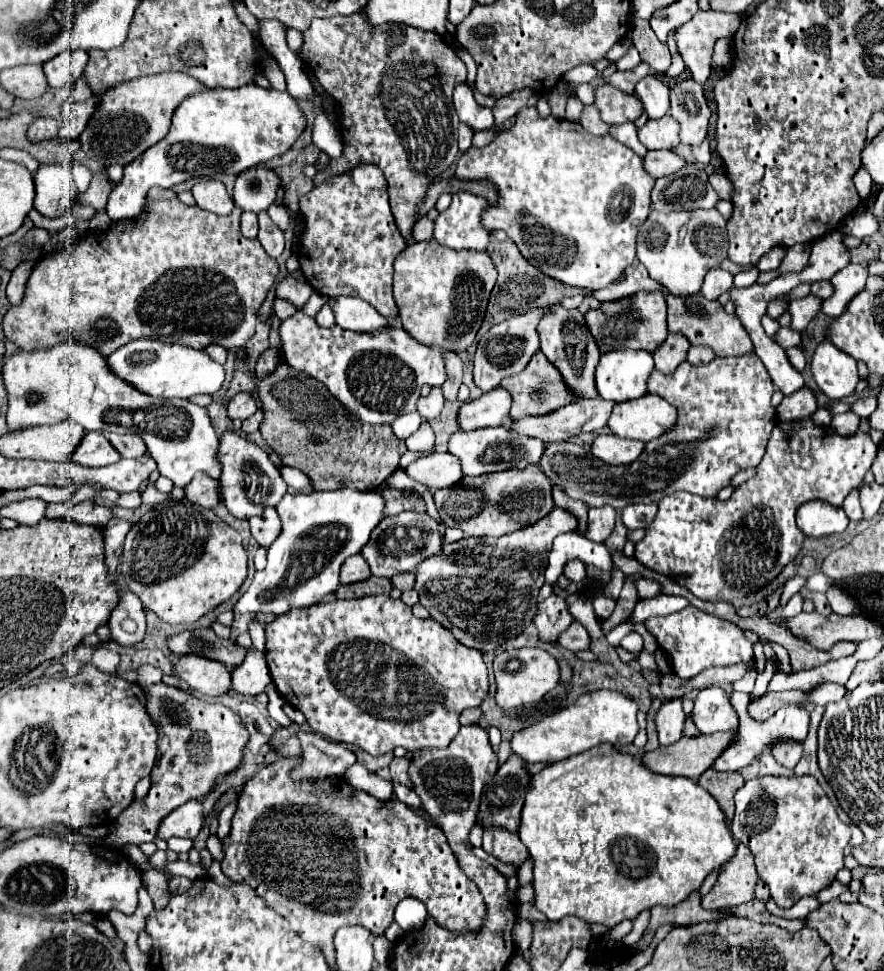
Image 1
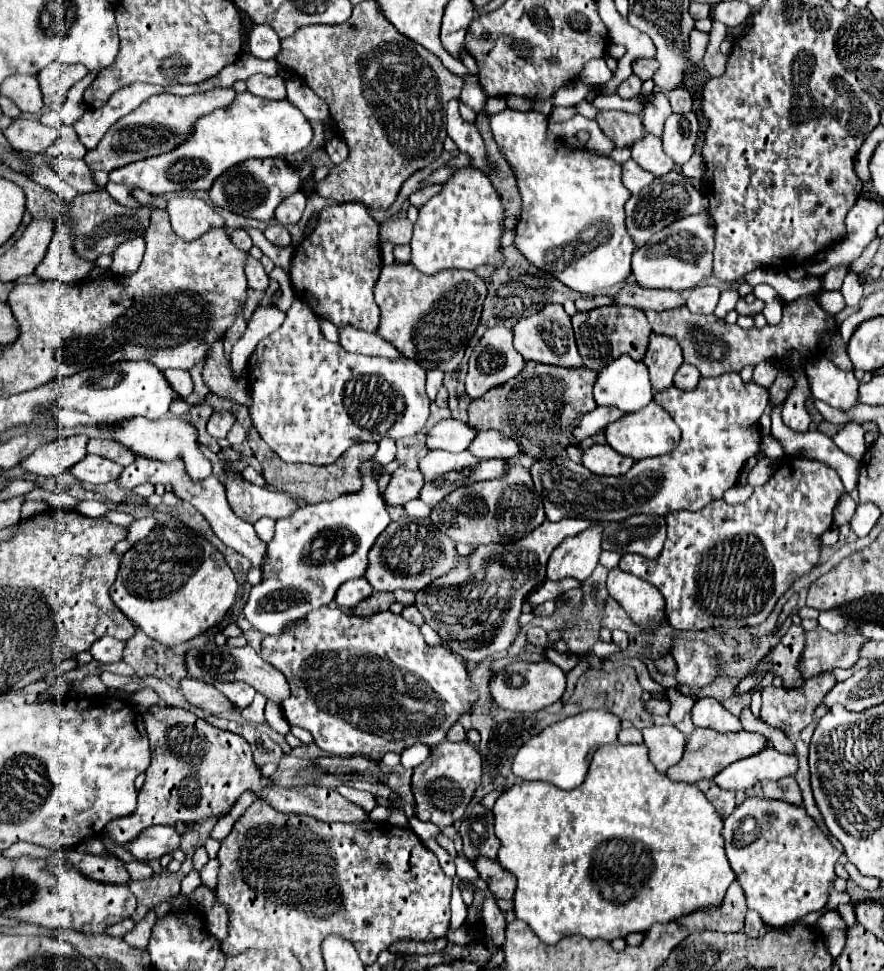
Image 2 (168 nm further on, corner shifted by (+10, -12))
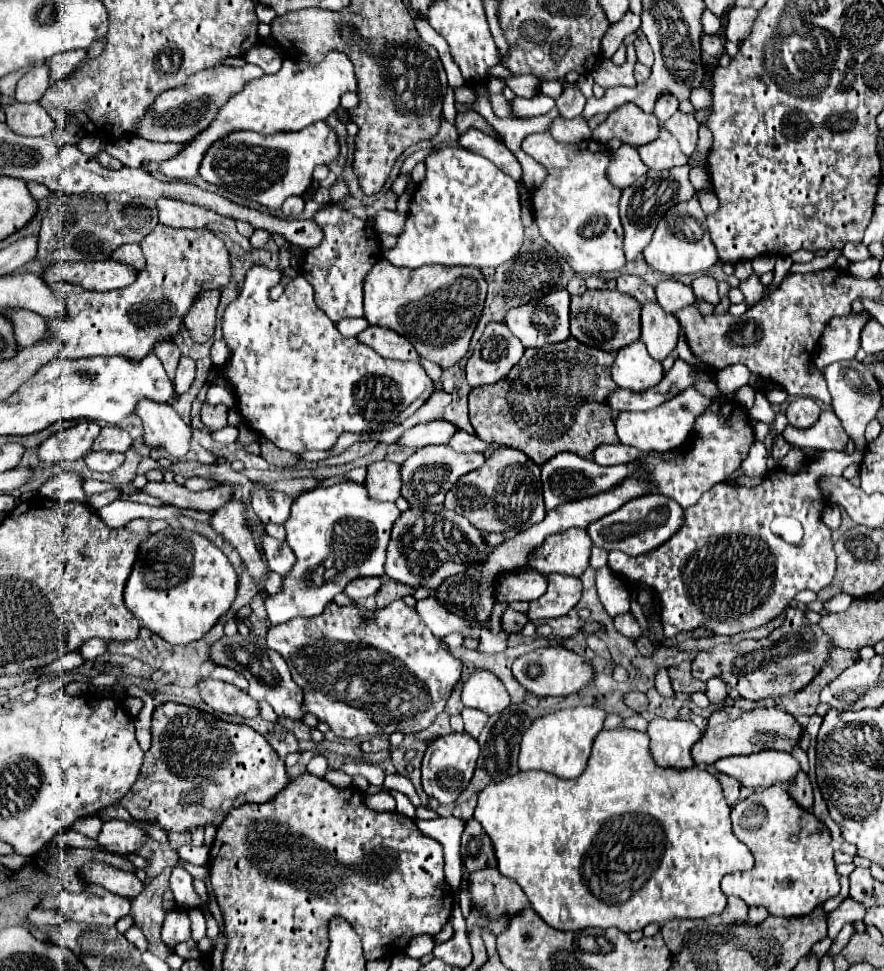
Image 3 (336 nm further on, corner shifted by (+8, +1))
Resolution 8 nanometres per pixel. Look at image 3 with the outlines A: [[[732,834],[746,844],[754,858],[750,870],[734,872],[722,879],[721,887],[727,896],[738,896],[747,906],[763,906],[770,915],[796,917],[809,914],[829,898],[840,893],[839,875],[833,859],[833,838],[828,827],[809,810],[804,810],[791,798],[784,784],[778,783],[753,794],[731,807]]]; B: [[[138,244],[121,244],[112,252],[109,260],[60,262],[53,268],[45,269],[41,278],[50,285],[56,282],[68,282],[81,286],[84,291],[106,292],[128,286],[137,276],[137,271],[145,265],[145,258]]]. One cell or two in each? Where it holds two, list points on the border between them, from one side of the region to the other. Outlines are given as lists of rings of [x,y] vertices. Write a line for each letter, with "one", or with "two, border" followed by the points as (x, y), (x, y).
A: one
B: two, border (110, 259), (129, 264), (136, 271)

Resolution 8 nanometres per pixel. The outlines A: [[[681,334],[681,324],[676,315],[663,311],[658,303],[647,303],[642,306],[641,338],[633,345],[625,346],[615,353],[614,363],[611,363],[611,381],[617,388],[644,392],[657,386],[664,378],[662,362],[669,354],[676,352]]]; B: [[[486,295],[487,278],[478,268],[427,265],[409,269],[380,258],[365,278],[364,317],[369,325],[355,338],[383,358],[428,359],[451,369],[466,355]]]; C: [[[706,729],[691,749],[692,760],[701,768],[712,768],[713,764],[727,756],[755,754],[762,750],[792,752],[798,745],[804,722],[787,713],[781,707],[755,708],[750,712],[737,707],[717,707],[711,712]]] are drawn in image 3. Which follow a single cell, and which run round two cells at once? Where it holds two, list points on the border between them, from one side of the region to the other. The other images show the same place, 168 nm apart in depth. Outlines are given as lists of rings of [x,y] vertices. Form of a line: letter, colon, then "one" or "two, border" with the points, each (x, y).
A: two, border (641, 339), (647, 351), (661, 363)
B: two, border (369, 325), (375, 324), (388, 327), (403, 335), (413, 346), (419, 358)
C: one

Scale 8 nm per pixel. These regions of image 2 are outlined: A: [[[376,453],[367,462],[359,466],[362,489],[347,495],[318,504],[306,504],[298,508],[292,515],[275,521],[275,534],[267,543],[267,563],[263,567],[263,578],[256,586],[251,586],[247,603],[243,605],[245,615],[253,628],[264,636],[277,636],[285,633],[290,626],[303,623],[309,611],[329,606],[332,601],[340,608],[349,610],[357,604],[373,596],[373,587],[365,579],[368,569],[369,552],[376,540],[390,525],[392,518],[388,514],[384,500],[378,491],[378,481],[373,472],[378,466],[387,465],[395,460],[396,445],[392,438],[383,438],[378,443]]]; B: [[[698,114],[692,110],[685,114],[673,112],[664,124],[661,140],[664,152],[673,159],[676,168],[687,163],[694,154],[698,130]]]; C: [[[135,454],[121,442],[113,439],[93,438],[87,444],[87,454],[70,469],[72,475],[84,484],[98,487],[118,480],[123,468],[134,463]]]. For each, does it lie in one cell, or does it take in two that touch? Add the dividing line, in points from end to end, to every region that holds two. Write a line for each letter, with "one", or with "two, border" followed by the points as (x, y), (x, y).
A: two, border (364, 577), (360, 576), (347, 580), (335, 592), (334, 600)
B: one
C: two, border (87, 454), (104, 456), (123, 467)

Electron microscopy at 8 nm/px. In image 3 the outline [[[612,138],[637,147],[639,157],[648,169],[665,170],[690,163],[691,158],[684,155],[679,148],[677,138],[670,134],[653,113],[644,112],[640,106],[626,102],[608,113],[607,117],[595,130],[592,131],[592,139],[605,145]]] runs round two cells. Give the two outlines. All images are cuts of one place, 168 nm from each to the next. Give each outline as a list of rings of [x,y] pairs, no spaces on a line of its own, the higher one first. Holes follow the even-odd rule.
[[[626,102],[608,113],[595,130],[592,139],[605,145],[612,138],[634,147],[654,141],[659,134],[659,120],[653,113]]]
[[[659,125],[659,134],[654,141],[637,146],[637,150],[648,169],[665,170],[691,162],[691,158],[681,152],[677,138],[663,125]]]

